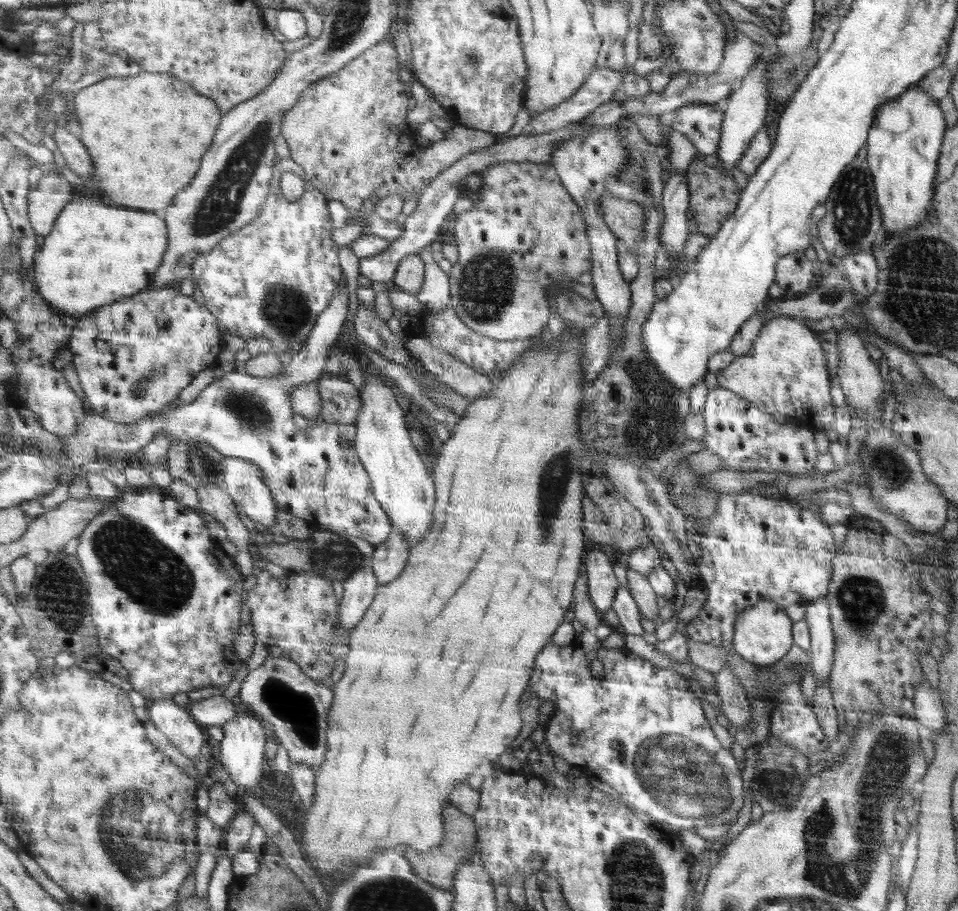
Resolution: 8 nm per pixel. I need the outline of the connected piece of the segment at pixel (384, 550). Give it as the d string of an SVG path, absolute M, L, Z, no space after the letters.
M395 530L385 544L375 548L373 558L371 558L371 566L373 566L375 576L379 580L379 588L383 584L393 582L403 572L403 568L407 566L407 558L411 554L409 548L411 546L409 546L407 538L401 536L399 530Z

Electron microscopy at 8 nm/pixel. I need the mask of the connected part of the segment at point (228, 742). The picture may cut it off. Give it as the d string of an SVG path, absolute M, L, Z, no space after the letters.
M251 710L239 714L235 720L227 722L223 726L223 740L221 740L221 752L217 756L219 766L223 766L225 774L231 778L231 782L245 792L259 792L259 784L265 778L265 730L259 718L247 718Z

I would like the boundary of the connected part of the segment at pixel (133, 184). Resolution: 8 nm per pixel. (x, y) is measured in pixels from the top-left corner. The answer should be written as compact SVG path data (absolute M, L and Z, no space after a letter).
M143 72L139 76L127 78L107 78L81 90L73 100L73 116L77 114L77 124L81 124L81 142L91 154L95 166L95 186L105 202L137 208L141 212L161 212L175 204L175 198L185 190L195 178L199 166L203 166L203 156L211 150L213 136L219 132L223 122L223 112L219 104L189 84L181 82L173 74L153 74Z

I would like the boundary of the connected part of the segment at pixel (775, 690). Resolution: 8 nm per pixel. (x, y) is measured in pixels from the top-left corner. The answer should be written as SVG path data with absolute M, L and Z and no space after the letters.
M689 644L687 646L687 656L689 660L699 668L699 670L705 670L705 672L711 672L711 674L717 674L719 670L725 670L729 668L737 682L741 682L745 694L747 694L747 702L751 704L751 714L753 714L753 728L755 728L755 734L747 734L747 732L735 732L735 744L739 744L741 748L749 748L753 746L757 740L765 740L769 736L769 730L771 730L771 714L775 710L775 704L777 704L777 694L789 686L789 684L799 684L805 676L805 666L811 662L811 654L809 650L803 650L799 646L791 646L791 650L773 666L767 666L767 668L761 668L761 666L755 666L751 662L745 662L733 648L715 648L715 646L709 646L709 644Z

